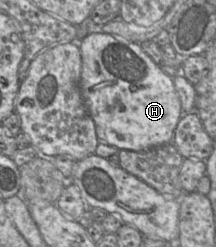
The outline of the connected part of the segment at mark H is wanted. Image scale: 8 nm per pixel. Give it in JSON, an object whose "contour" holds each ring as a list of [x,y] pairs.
{"contour":[[[91,32],[77,42],[81,51],[81,93],[87,110],[94,120],[99,141],[119,150],[145,151],[170,144],[183,116],[181,100],[173,78],[165,73],[136,42],[111,34]]]}

